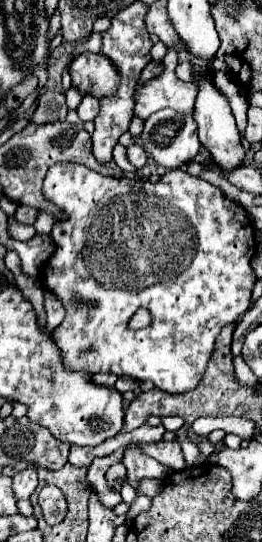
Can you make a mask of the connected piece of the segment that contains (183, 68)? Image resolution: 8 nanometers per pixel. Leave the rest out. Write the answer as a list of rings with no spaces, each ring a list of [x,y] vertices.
[[[186,50],[178,52],[176,76],[178,76],[180,80],[192,80],[192,64],[190,64],[190,54],[188,54]]]

